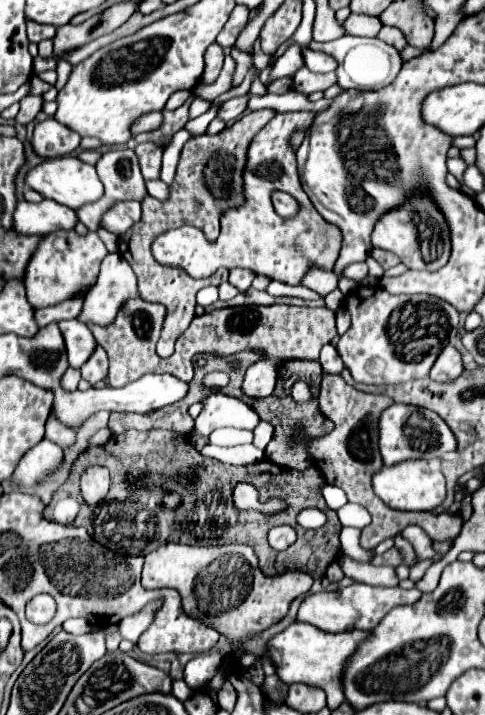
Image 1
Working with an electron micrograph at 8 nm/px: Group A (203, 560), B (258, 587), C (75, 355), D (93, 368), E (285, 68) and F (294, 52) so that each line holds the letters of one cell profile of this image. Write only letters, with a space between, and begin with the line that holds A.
A B
C
D
E F

